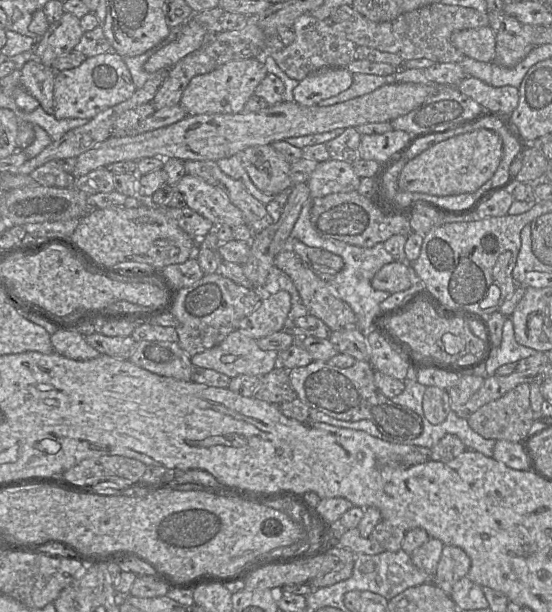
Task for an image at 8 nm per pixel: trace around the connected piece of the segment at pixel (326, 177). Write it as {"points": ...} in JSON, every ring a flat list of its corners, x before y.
{"points":[[329,159,318,163,307,184,311,199,316,199,332,193,357,191,360,179,351,164]]}

